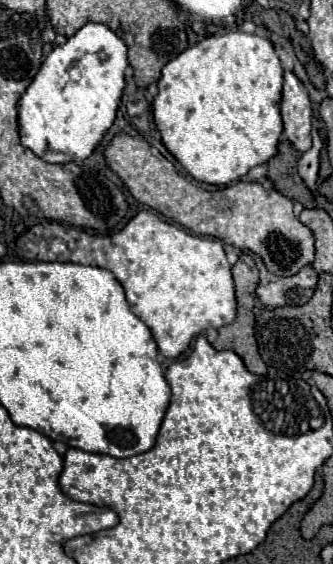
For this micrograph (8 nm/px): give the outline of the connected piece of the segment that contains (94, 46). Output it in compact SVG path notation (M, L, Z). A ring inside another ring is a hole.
M88 22L66 44L56 46L18 102L20 138L26 148L52 164L88 158L116 118L124 92L128 48L106 24Z

